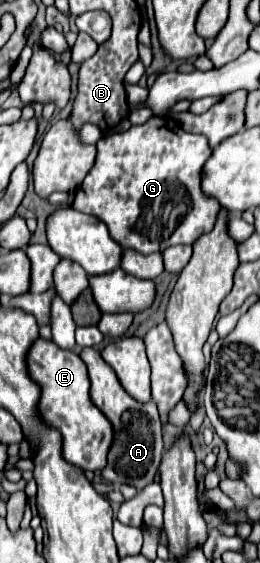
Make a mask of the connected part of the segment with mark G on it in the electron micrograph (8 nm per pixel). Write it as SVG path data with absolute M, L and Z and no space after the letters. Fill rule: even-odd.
M152 116L142 126L132 126L122 134L102 136L96 146L96 162L76 190L76 200L72 206L104 222L112 240L122 248L132 248L142 254L164 252L168 246L194 244L202 234L212 230L220 204L200 192L200 172L212 154L204 136L182 130L182 126L170 116Z

